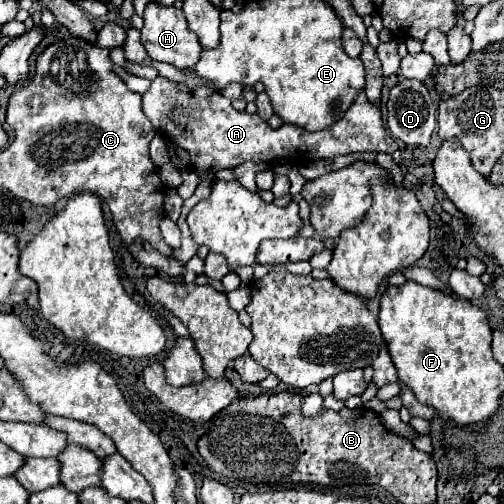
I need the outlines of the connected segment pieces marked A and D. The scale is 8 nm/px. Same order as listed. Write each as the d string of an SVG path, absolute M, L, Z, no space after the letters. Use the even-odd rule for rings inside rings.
M156 78L152 80L146 94L142 94L142 108L144 114L150 118L152 126L170 138L176 146L184 148L190 154L190 166L196 174L204 174L206 168L212 168L208 174L210 178L206 182L200 182L196 192L184 200L182 214L178 218L178 228L182 232L182 244L180 248L172 250L172 258L178 262L188 262L196 250L198 244L192 240L192 234L186 224L186 216L192 210L194 204L204 200L210 194L210 180L214 178L216 170L222 168L234 168L242 162L272 162L278 158L290 158L290 160L320 160L320 158L334 158L340 154L352 154L352 152L388 152L392 154L398 150L398 144L394 138L390 138L382 124L380 114L380 102L370 102L366 98L366 92L360 92L352 106L346 110L346 114L334 122L332 126L320 130L320 132L308 132L300 130L296 126L284 124L278 130L272 130L268 122L260 120L258 114L246 114L236 112L226 96L220 92L214 92L210 88L188 88L184 84L170 82L168 78ZM166 112L166 114L158 114ZM208 132L208 136L206 136Z
M402 80L390 90L388 108L388 130L394 138L402 140L408 146L428 146L430 136L436 128L436 104L430 96L430 90L418 80Z

